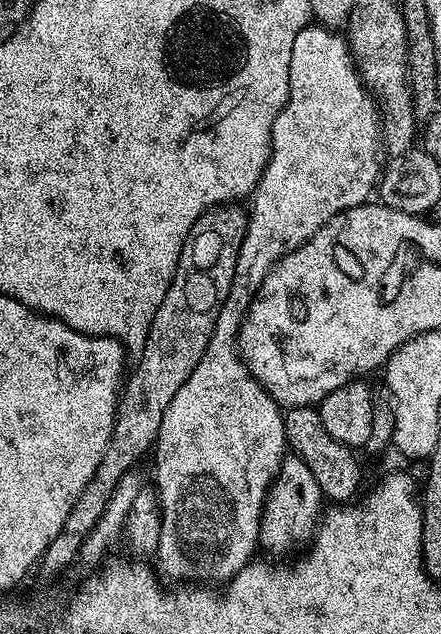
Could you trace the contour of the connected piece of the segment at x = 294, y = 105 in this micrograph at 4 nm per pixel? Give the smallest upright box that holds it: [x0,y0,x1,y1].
[152,23,384,583]

